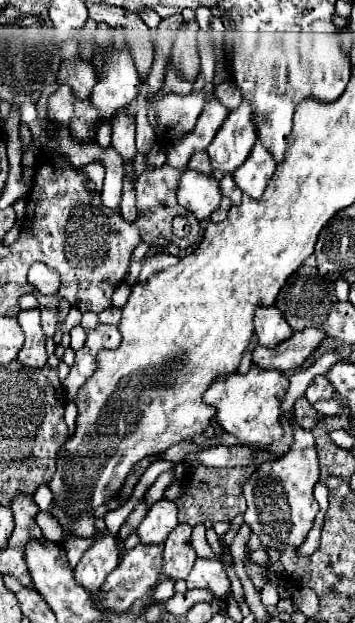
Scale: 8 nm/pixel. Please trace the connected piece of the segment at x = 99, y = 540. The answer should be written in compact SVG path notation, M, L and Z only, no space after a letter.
M106 533L104 537L96 537L94 543L88 547L80 563L74 567L76 581L90 593L96 595L106 581L106 575L118 567L118 545L116 537L112 533Z

